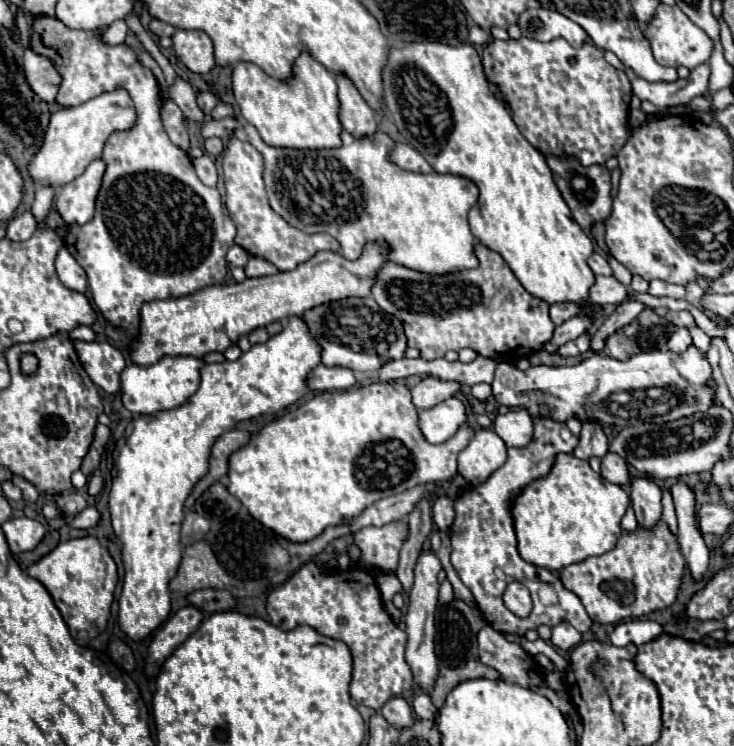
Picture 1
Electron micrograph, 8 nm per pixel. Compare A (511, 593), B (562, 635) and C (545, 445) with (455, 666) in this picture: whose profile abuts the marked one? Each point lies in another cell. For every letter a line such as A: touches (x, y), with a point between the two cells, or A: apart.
A: apart
B: apart
C: touches (481, 614)

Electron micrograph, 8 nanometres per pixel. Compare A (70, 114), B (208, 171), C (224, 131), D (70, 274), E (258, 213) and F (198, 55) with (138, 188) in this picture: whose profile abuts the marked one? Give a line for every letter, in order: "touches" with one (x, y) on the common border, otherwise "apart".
A: touches (122, 129)
B: touches (200, 179)
C: apart
D: touches (78, 265)
E: touches (235, 228)
F: apart

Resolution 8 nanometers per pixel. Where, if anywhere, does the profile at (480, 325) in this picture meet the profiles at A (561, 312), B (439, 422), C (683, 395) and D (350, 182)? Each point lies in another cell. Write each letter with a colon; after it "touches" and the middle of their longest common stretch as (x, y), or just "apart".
A: touches (550, 317)
B: apart
C: touches (505, 361)
D: touches (439, 274)

